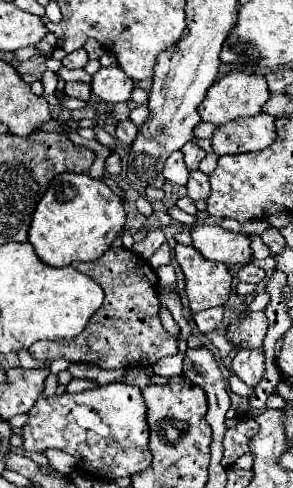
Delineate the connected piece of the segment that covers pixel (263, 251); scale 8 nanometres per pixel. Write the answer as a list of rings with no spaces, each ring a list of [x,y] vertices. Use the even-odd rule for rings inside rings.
[[[253,235],[253,237],[251,237],[251,249],[253,249],[253,253],[255,253],[255,259],[265,259],[265,257],[271,257],[269,247],[261,241],[261,237],[259,237],[259,235]]]

